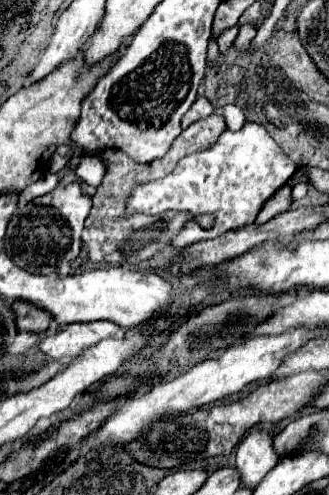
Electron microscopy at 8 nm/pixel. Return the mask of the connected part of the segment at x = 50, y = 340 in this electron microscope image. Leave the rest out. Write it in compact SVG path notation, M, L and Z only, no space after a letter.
M109 320L67 324L61 332L45 336L39 342L39 348L51 360L69 362L73 356L79 356L79 352L97 344L103 338L123 338L123 328L111 324Z

